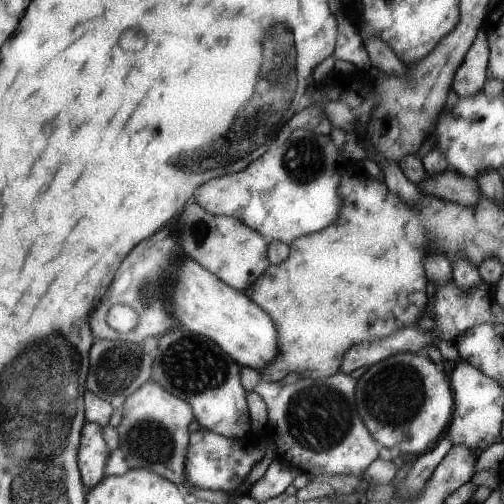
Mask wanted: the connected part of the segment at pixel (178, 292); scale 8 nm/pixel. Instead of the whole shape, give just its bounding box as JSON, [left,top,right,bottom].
[170,256,281,370]

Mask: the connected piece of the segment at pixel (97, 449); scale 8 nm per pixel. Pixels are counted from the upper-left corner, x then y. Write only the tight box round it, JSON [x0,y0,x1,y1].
[80,421,111,490]

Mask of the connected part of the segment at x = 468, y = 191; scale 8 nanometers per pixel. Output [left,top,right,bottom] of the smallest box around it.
[418,168,483,206]

